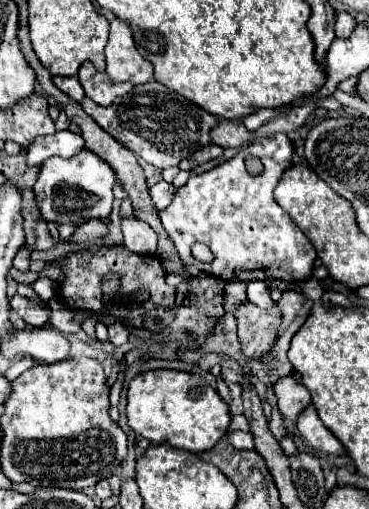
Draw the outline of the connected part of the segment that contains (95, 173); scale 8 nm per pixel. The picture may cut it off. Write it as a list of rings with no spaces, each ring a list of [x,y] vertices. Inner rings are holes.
[[[82,149],[72,159],[46,159],[40,169],[38,181],[34,183],[36,209],[46,223],[56,225],[70,223],[78,227],[90,219],[108,219],[112,213],[116,181],[116,171],[112,171],[108,163],[102,163],[102,159],[88,149]]]

